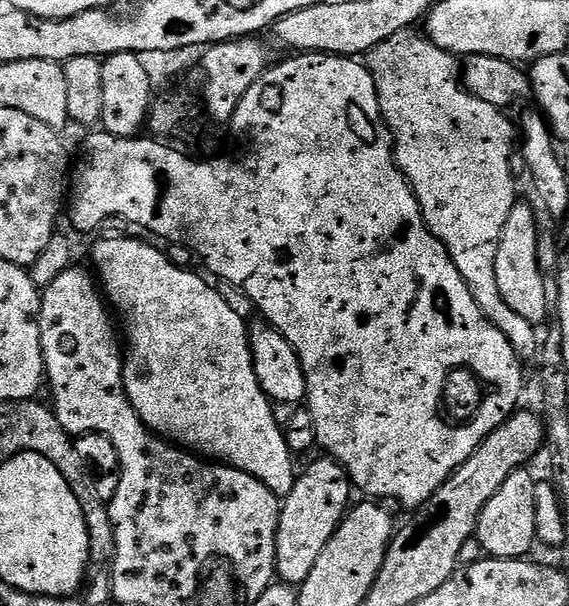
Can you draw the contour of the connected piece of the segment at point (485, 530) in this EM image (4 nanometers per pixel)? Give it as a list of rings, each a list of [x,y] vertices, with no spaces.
[[[526,469],[512,472],[508,481],[500,485],[496,497],[484,505],[484,513],[480,513],[476,536],[489,558],[521,559],[536,547],[536,479],[528,472]]]

